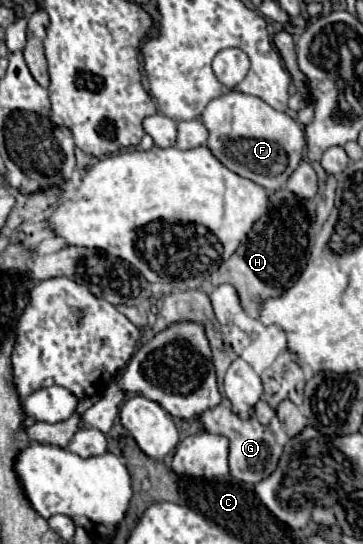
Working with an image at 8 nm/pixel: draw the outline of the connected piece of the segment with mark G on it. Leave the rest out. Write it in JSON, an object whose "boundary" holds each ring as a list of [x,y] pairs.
{"boundary":[[[222,399],[222,403],[214,409],[208,409],[206,413],[202,413],[200,421],[204,423],[208,433],[218,433],[218,435],[226,435],[230,439],[230,473],[232,477],[244,481],[244,483],[260,483],[264,479],[268,479],[268,475],[272,475],[272,471],[276,471],[278,461],[282,457],[282,447],[276,443],[274,435],[264,429],[256,417],[242,421],[240,417],[236,417],[230,411],[230,401]]]}

